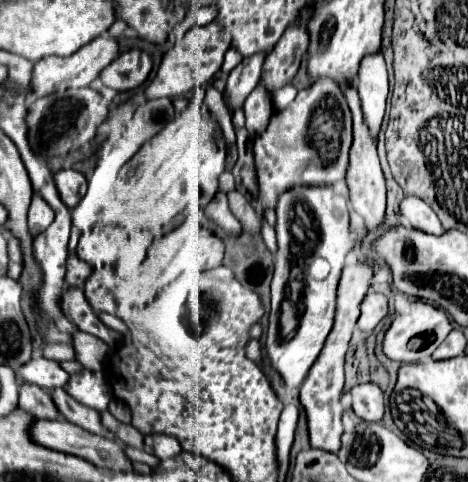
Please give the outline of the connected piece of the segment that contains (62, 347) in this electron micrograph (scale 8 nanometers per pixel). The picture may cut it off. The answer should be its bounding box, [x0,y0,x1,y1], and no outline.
[43,343,75,362]

